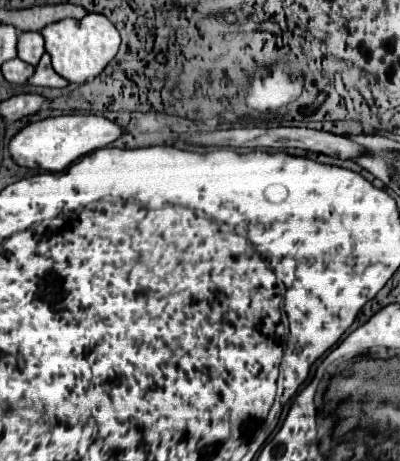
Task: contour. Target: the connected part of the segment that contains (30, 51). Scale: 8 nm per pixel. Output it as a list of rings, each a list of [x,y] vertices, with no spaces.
[[[20,32],[18,58],[36,66],[44,54],[44,38],[40,32]]]

